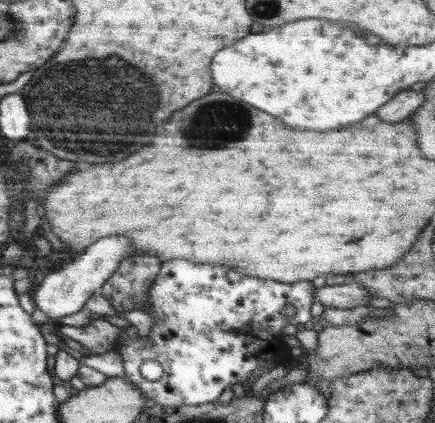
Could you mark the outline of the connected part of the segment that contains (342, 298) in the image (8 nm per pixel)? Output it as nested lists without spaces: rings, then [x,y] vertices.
[[[351,280],[344,284],[333,286],[325,285],[313,291],[314,302],[319,302],[326,308],[353,309],[357,306],[365,306],[370,300],[369,294],[361,284]]]

